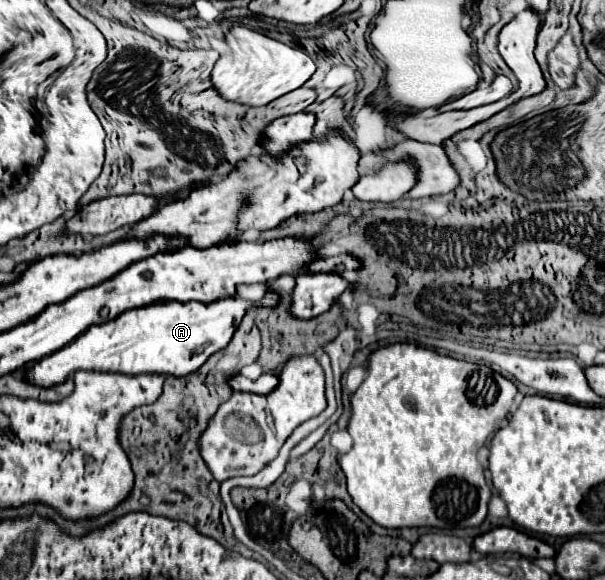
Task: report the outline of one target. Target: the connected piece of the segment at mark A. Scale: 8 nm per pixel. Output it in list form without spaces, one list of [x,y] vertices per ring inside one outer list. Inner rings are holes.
[[[266,289],[260,301],[246,301],[242,297],[226,297],[212,303],[156,303],[150,307],[130,309],[112,319],[110,323],[100,323],[88,327],[78,339],[66,347],[42,357],[24,371],[24,379],[36,387],[56,387],[64,383],[76,371],[106,371],[106,373],[124,373],[124,375],[172,375],[184,377],[194,373],[206,363],[206,359],[224,349],[234,331],[238,329],[242,317],[248,309],[256,307],[278,307],[280,295],[272,289]]]

